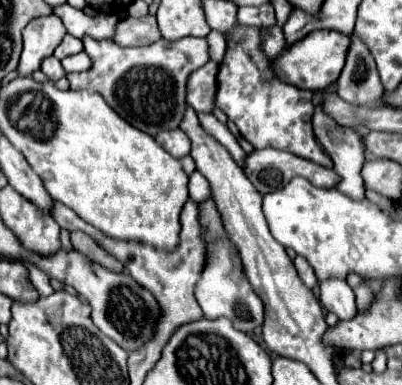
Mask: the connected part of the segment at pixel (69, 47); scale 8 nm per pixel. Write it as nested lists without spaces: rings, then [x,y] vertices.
[[[66,35],[62,39],[62,43],[54,49],[54,57],[56,59],[64,59],[64,57],[74,55],[74,53],[80,53],[80,51],[82,51],[82,41],[76,39],[76,37],[72,37],[72,35]]]

